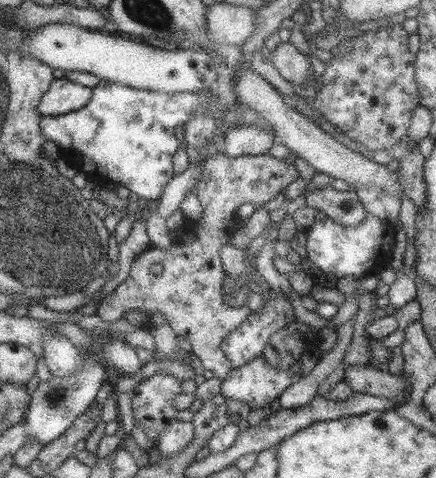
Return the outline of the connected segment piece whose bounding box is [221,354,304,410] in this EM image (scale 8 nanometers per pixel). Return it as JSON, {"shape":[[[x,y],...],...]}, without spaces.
{"shape":[[[261,354],[252,362],[247,362],[244,366],[232,369],[229,375],[221,382],[221,394],[226,398],[247,402],[251,410],[260,409],[266,404],[271,404],[288,386],[298,382],[303,376],[304,374],[300,371],[299,360],[288,370],[276,370],[266,364],[265,358]]]}

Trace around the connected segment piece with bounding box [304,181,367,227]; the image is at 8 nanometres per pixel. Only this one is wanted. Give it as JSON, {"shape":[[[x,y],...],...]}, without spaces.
{"shape":[[[306,181],[304,190],[307,206],[325,212],[339,226],[358,226],[367,215],[352,188],[347,192],[337,192],[333,187],[316,188],[311,181]]]}

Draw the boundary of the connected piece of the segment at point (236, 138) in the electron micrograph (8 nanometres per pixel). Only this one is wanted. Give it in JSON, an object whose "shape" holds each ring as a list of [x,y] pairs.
{"shape":[[[240,125],[229,128],[225,132],[222,150],[226,156],[238,158],[240,156],[254,156],[267,154],[272,145],[276,145],[276,136],[258,127]]]}

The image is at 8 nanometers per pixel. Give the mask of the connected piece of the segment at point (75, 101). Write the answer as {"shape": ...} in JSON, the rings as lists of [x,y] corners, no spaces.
{"shape":[[[55,79],[49,91],[42,96],[38,104],[40,116],[56,116],[78,111],[86,106],[92,96],[92,88],[84,87],[67,79]]]}

